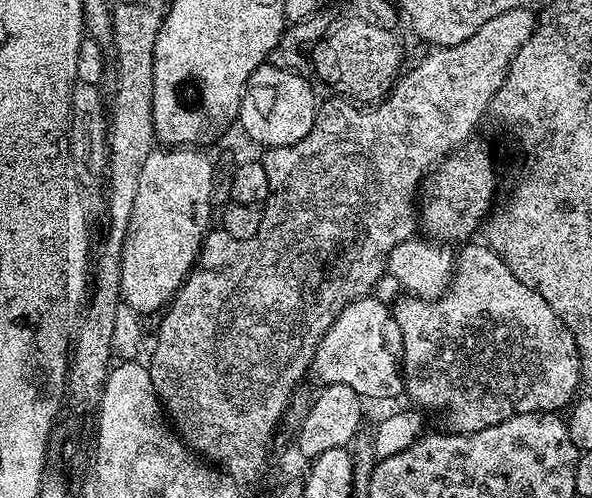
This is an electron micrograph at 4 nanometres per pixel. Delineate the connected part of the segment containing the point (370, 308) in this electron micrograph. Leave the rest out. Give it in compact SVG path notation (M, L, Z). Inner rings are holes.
M366 296L364 298L356 298L354 302L351 304L347 304L343 308L343 312L339 312L339 316L335 316L335 320L331 324L329 328L327 328L327 332L323 336L323 340L319 340L319 344L315 348L315 356L313 357L313 364L311 367L312 377L318 378L318 383L321 386L330 386L331 384L347 384L348 386L353 386L355 388L355 392L360 394L362 399L369 400L369 398L397 398L402 397L403 394L403 374L399 369L398 359L395 357L393 359L393 354L389 351L389 346L385 343L385 325L391 322L391 310L384 306L383 303L377 299L377 296Z

